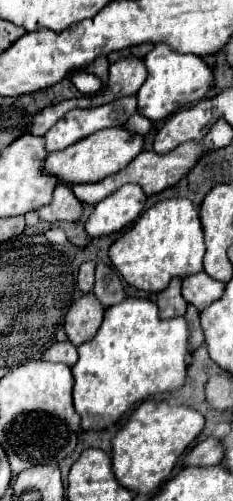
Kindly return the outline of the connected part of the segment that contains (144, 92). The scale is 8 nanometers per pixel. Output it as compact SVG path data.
M157 44L145 56L145 66L147 66L147 80L137 92L137 98L125 96L119 100L113 100L113 104L117 104L117 126L123 126L135 112L143 114L151 122L165 120L181 106L199 102L201 98L205 98L209 88L213 88L213 72L199 56L181 54L177 50L167 48L167 44Z

